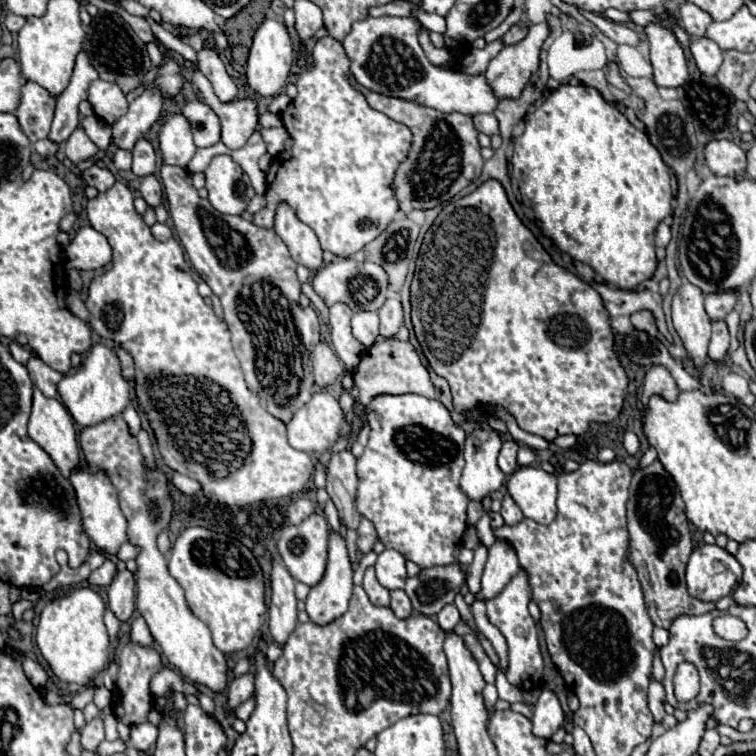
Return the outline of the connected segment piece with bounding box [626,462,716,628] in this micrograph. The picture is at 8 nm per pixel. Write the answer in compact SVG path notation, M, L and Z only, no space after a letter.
M654 462L642 470L634 472L630 498L626 504L628 516L628 534L630 534L630 548L628 560L638 572L646 608L656 626L668 628L674 618L682 614L706 614L716 606L712 602L702 602L692 598L686 588L684 570L688 556L692 552L692 536L688 528L688 518L684 514L684 502L680 498L678 486L674 484L672 476L664 470L660 462Z

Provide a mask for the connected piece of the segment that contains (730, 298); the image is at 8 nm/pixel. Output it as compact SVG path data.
M712 292L706 296L706 312L712 320L724 320L726 314L734 308L738 292Z

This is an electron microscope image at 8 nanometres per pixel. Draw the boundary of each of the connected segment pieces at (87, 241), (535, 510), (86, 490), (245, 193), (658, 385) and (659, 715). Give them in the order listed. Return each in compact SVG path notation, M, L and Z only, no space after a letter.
M82 226L64 248L64 256L68 268L98 270L110 262L112 248L108 240L92 226Z
M522 466L508 480L508 494L522 508L526 518L550 524L556 518L558 478L538 466Z
M86 468L74 472L70 476L70 482L76 492L76 502L82 514L82 526L88 538L96 544L96 548L106 556L116 556L120 546L128 540L126 538L126 518L118 506L118 494L116 488L110 484L108 476L104 472L88 472Z
M228 154L214 156L204 176L208 200L222 214L242 214L254 196L248 174Z
M652 366L648 372L646 372L646 378L644 378L646 386L644 386L644 392L642 392L642 402L646 406L648 398L652 394L660 394L664 396L666 400L676 400L678 396L678 386L676 386L676 380L672 378L672 374L668 372L668 368L664 366Z
M650 678L648 708L650 708L652 716L654 716L654 720L662 722L662 718L666 716L666 712L664 712L664 686L658 680L654 680L654 678Z

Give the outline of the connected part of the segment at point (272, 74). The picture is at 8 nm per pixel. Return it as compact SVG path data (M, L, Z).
M266 18L260 24L260 28L256 30L254 44L250 48L250 56L248 56L248 64L246 64L248 86L256 94L262 94L262 96L280 94L288 82L292 62L294 62L294 44L292 44L292 38L286 30L286 24L282 20L276 20L276 18Z

